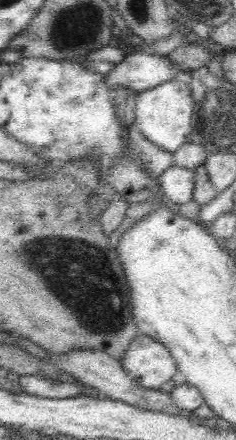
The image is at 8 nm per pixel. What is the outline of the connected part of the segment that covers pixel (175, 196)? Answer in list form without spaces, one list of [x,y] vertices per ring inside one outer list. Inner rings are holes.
[[[172,165],[159,178],[159,186],[163,194],[176,204],[184,204],[193,199],[194,171]]]

